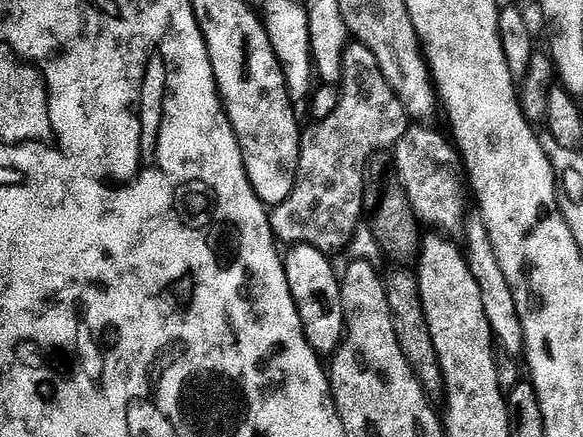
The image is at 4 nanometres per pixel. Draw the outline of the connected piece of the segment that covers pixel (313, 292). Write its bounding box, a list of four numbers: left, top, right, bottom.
[283,246,345,356]

